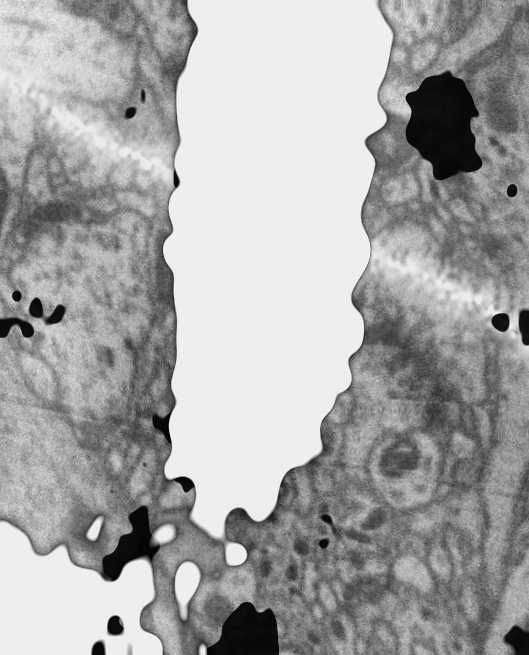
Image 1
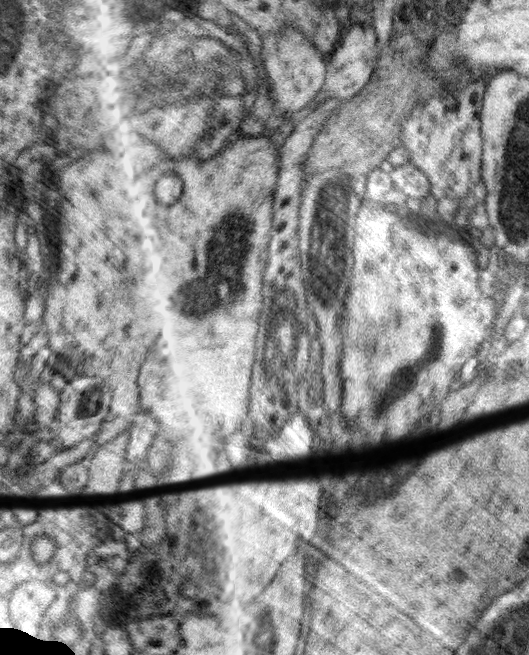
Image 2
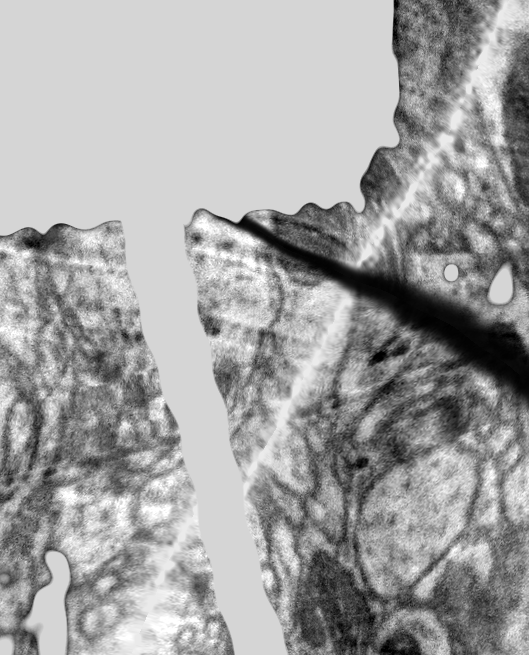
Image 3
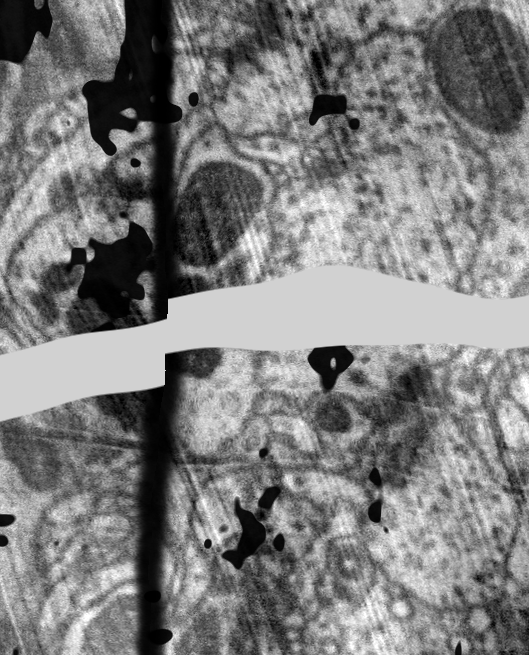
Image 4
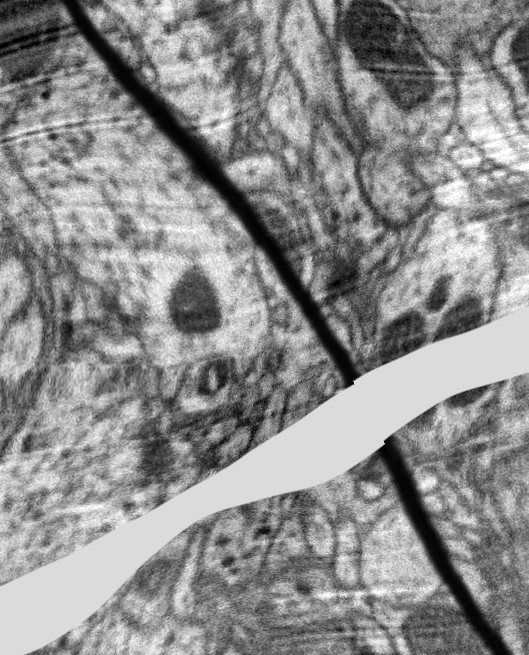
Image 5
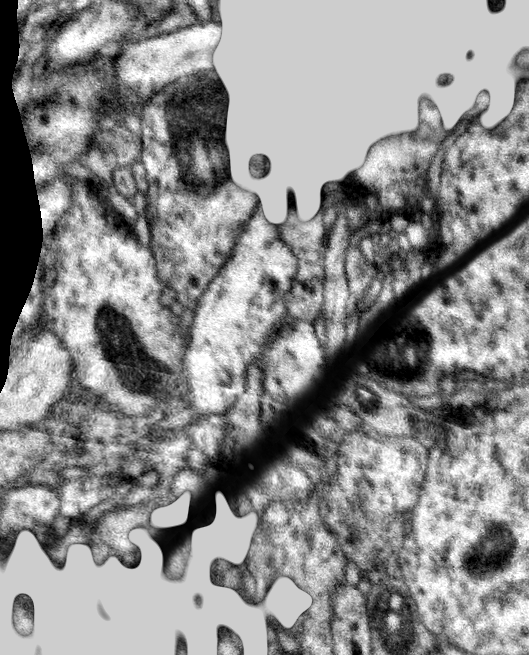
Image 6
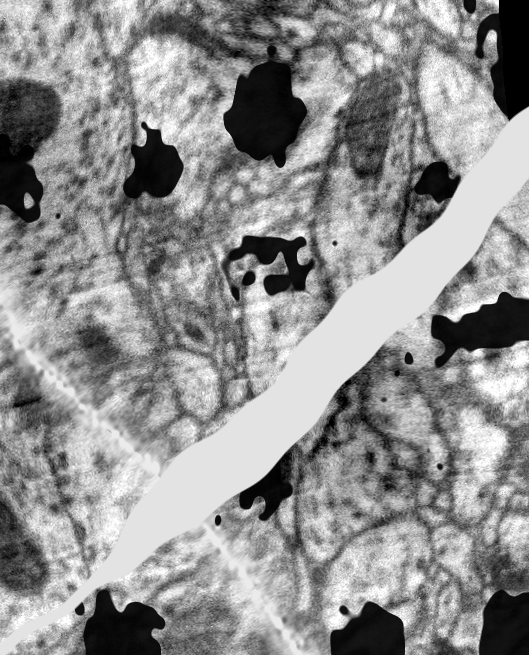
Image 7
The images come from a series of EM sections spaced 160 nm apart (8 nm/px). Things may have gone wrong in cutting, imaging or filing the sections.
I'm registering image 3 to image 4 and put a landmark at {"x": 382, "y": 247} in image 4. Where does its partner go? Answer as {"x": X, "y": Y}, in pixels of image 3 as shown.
{"x": 118, "y": 280}

